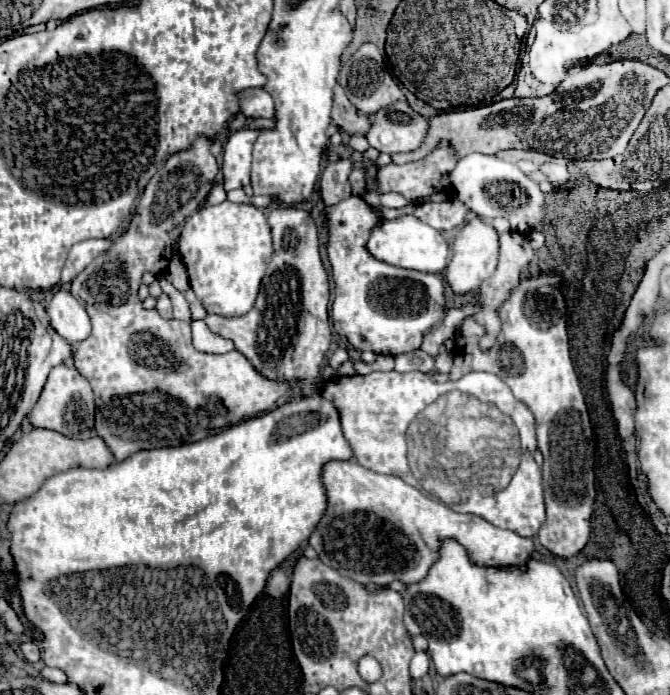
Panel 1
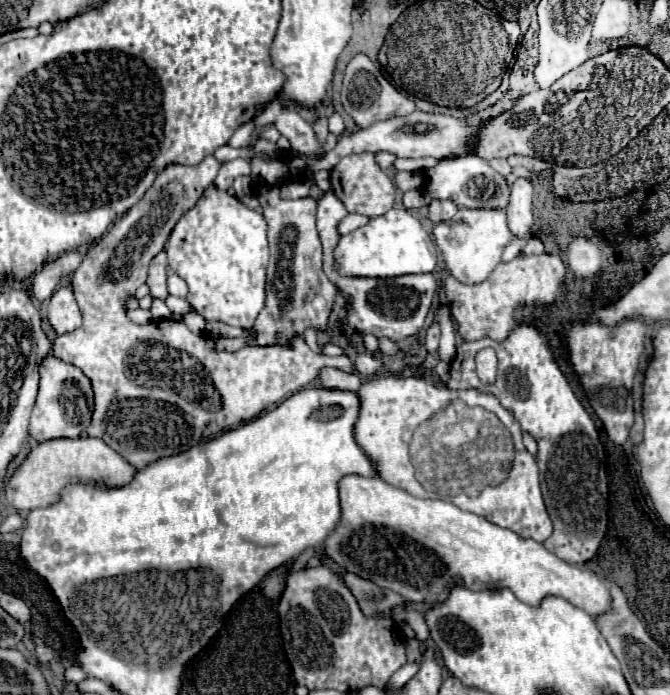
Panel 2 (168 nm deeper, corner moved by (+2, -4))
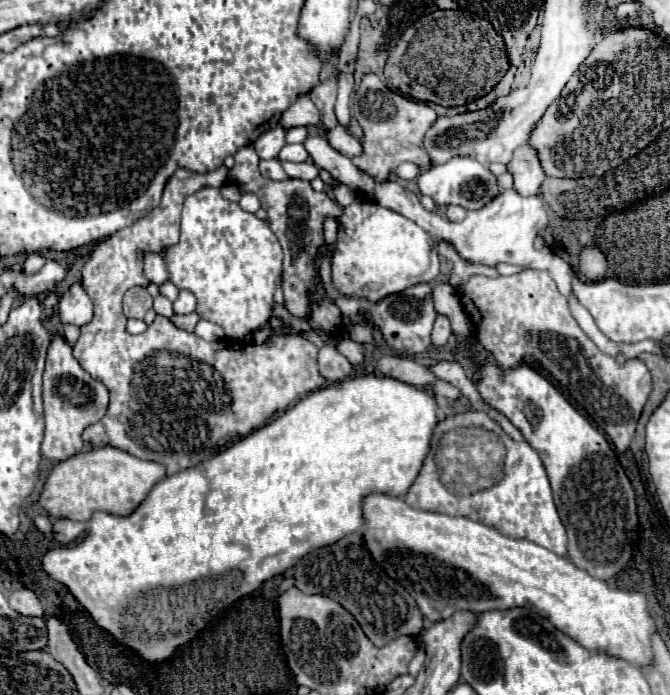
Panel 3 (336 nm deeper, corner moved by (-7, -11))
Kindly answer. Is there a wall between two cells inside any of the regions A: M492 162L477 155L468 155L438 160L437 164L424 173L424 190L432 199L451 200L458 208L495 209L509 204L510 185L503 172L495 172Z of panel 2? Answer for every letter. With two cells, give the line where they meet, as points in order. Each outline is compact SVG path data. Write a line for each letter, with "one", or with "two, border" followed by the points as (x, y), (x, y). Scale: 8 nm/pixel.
A: one

